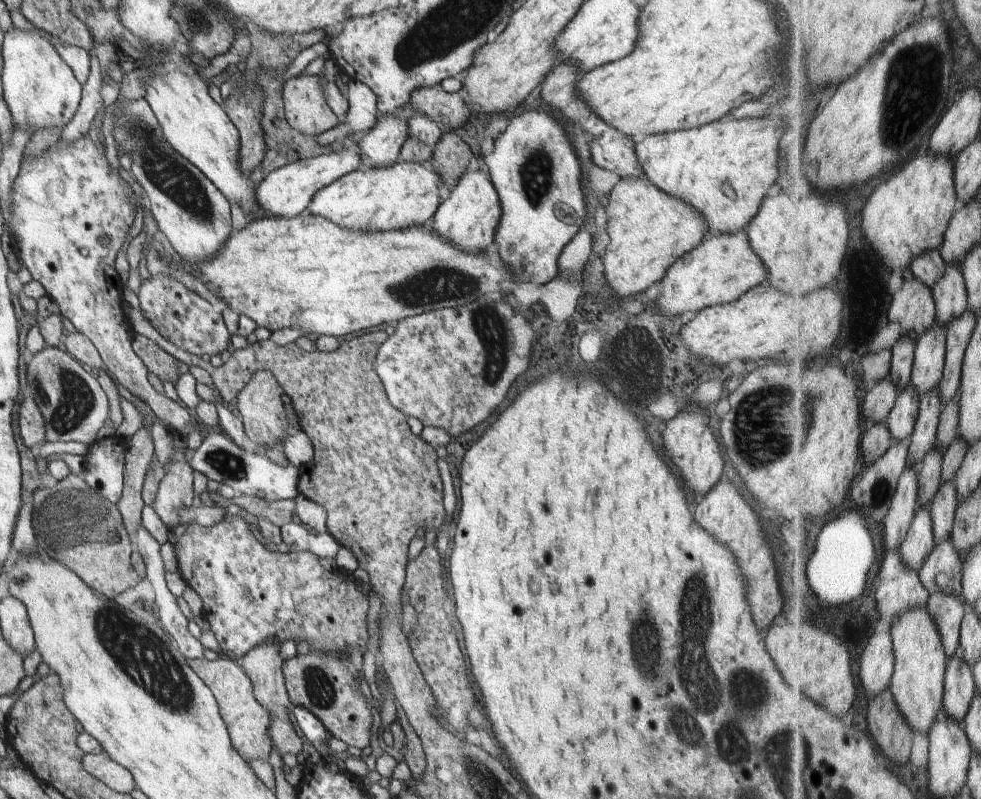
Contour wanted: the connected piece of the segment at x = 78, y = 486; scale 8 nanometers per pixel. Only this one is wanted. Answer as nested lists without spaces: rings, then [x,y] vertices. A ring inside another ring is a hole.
[[[86,470],[79,475],[69,474],[53,488],[36,489],[32,500],[32,526],[38,550],[43,549],[50,558],[72,570],[90,589],[98,594],[114,599],[129,588],[141,582],[140,576],[131,564],[131,554],[135,549],[133,541],[124,527],[118,506],[106,500],[94,488],[86,484]]]

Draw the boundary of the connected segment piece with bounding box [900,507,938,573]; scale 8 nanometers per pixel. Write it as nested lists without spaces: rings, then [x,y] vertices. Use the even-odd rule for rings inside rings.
[[[931,508],[920,510],[910,532],[908,541],[900,550],[904,563],[918,573],[925,568],[934,552],[937,550],[937,536],[935,522]]]

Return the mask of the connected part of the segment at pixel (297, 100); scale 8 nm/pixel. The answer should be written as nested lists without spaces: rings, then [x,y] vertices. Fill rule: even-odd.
[[[328,59],[324,63],[321,75],[308,76],[308,74],[302,74],[300,77],[292,78],[284,83],[282,100],[285,118],[293,130],[309,137],[316,137],[328,130],[335,129],[339,125],[338,118],[334,115],[330,106],[328,106],[326,98],[324,98],[324,86],[322,86],[324,81],[335,82],[337,71],[333,60]]]

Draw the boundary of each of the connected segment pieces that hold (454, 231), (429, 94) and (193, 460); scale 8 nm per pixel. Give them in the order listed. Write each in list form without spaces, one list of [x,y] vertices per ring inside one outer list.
[[[477,170],[462,174],[458,183],[451,190],[448,199],[438,206],[436,214],[430,221],[430,226],[434,228],[434,232],[438,236],[446,238],[460,250],[478,254],[478,252],[485,252],[488,246],[494,242],[500,218],[502,218],[502,204],[500,204],[498,192],[496,192],[489,174]]]
[[[438,84],[414,90],[409,101],[415,113],[424,114],[436,123],[451,126],[453,130],[468,124],[471,111],[467,103],[463,93],[445,92]]]
[[[216,432],[203,439],[204,441],[196,450],[190,450],[187,447],[185,454],[193,471],[202,474],[208,481],[228,485],[235,492],[269,502],[295,499],[300,495],[298,492],[298,467],[291,464],[287,466],[273,464],[264,454],[248,452],[243,447],[236,446],[226,433]]]

